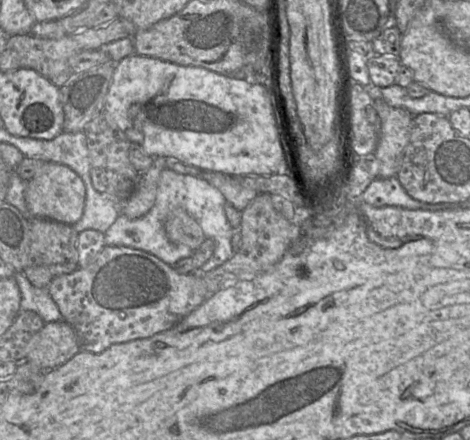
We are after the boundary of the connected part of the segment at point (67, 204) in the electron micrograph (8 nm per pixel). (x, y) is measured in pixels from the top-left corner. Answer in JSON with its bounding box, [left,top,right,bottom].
[25,161,86,225]

